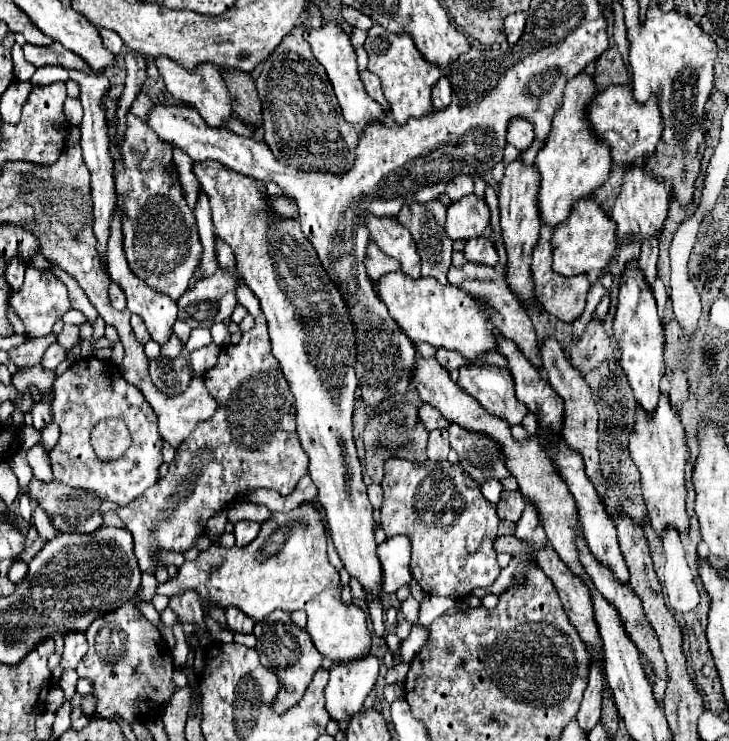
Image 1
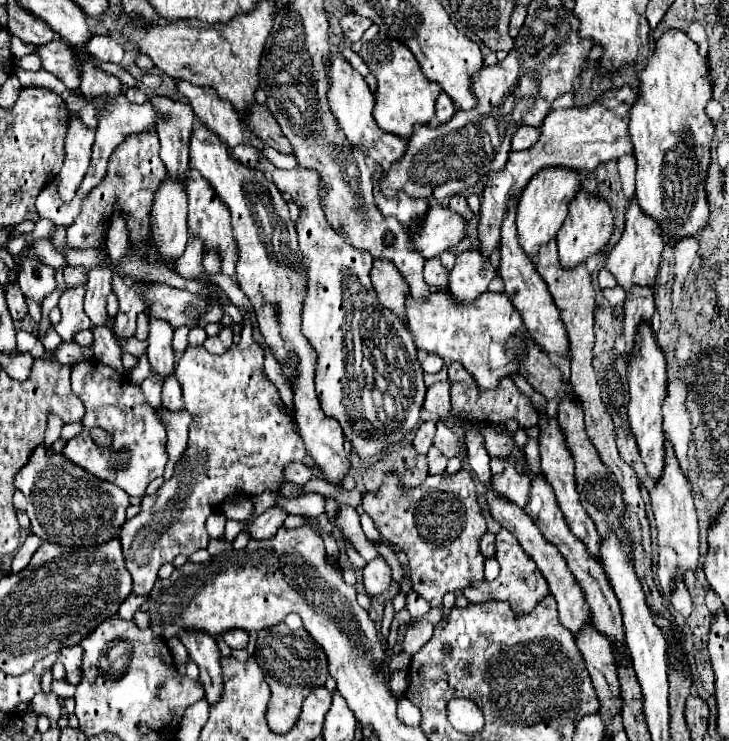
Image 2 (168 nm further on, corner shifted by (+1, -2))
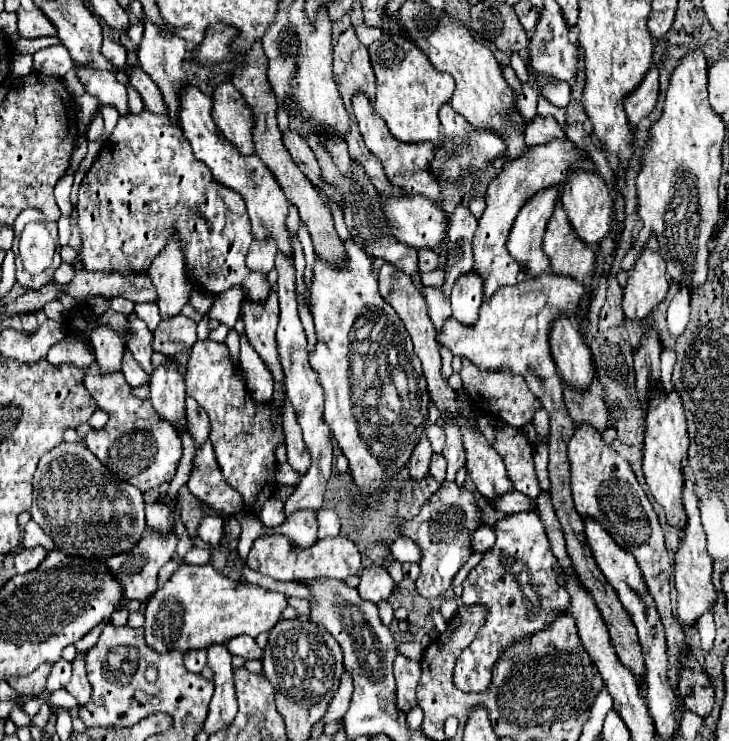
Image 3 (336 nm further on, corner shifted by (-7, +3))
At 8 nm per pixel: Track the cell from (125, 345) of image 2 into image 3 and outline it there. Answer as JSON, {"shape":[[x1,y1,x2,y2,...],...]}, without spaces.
{"shape":[[184,314,172,316,154,330,154,350,166,356,178,356,188,352,196,342,196,322]]}

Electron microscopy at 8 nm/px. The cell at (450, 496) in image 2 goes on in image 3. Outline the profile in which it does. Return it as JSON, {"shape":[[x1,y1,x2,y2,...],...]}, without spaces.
{"shape":[[442,482,440,490,426,502,414,520,400,520,398,530,402,536,412,538,422,548,420,578,416,580,416,592,424,598,438,598,452,586,454,576,470,558,470,536,482,524,482,512,474,496,466,488,458,488,456,482]]}

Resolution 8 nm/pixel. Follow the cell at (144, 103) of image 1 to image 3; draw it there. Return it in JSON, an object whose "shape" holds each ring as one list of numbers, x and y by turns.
{"shape":[[128,86,128,110,130,112,142,112,142,108,144,108,144,104,140,100,140,94,132,86]]}

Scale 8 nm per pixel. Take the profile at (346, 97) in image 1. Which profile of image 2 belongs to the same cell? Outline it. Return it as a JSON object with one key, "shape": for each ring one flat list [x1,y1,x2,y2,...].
{"shape":[[344,57,328,59,328,77,330,77,328,101,334,117,340,123,340,129,354,147,358,147,360,151,364,151,364,155,378,161,384,169,388,169,396,159,404,155,408,147,408,139,400,139,398,135,388,135,388,131,380,131,380,127,376,127,376,119,372,115,374,95,368,83,362,79,362,75,358,75]]}

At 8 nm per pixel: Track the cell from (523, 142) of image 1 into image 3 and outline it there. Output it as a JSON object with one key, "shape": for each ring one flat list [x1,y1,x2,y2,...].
{"shape":[[536,116,532,122,526,124,524,138,526,138,528,146,542,146,542,144,552,142,552,140,560,140,560,138,564,140,566,134,552,116,546,116,546,118]]}

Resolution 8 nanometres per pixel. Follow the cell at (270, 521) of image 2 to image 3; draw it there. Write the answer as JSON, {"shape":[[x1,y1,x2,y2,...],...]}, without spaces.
{"shape":[[276,254,276,270,278,270,278,298,280,298,280,324,276,332,276,342,278,342,278,352,280,352,280,362,284,366,284,376,286,376,286,396,296,412,298,424,304,434,304,444,310,450,312,464,308,472,302,476,300,484,296,486,294,494,286,500,286,514,290,516,294,510,300,508,322,508,322,496,326,482,332,474,332,444,330,444,330,430,328,424,324,422,324,390,320,388,316,380,316,372,310,368,308,354,306,354,306,334,298,318,298,302,296,302,296,268,294,260,288,258,286,254]]}

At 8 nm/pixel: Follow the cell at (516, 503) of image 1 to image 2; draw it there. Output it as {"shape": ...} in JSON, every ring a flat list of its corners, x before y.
{"shape":[[504,463,504,473,492,477,492,489,500,497,504,497,524,509,528,503,530,479,528,479,528,475,520,473,512,463]]}

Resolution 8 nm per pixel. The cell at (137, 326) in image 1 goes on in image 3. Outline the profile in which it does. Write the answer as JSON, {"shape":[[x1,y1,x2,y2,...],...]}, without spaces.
{"shape":[[150,302,150,304,136,304,134,314,140,316,140,320,144,320,150,330,156,330,156,326,160,324,160,312,158,312,158,306,154,302]]}

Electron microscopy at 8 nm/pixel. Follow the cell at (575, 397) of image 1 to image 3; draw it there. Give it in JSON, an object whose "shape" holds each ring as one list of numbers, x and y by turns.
{"shape":[[578,426,572,440,568,442,568,458,570,458,570,486,574,494,574,504,580,516,588,516,604,526,604,530,618,542,624,550,634,554,642,576,646,580,648,592,656,602,658,614,666,628,668,640,668,658,670,658,670,684,674,690,678,688,678,654,686,650,686,636,680,622,672,614,670,604,670,574,672,562,668,558,664,546,664,534,658,522,658,516,646,498,644,490,640,488,630,464,618,456,618,452,608,446,602,436,592,430,592,426]]}

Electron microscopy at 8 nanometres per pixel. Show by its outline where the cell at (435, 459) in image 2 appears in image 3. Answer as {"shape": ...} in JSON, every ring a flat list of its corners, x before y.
{"shape":[[434,454,430,460,430,472,432,478,436,478,438,482,444,482,444,474,446,474,446,460,442,454]]}

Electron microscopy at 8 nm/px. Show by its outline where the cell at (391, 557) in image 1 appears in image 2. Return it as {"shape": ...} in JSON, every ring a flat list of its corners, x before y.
{"shape":[[376,557,364,567,364,587,370,595,384,593,390,583,392,583,392,569,384,557]]}

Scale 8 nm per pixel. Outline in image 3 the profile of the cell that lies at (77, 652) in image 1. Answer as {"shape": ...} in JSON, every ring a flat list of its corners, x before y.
{"shape":[[76,656,76,660,72,662,72,678,66,684,66,690,78,700,80,706,84,706,92,694,92,686,86,678,86,670,84,670,84,656]]}

